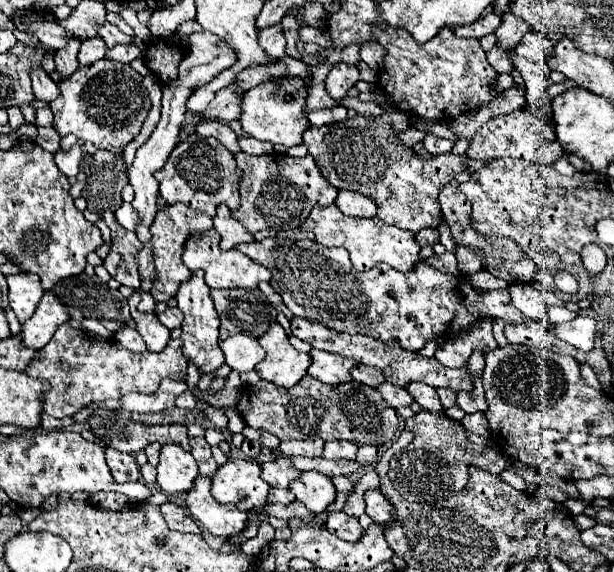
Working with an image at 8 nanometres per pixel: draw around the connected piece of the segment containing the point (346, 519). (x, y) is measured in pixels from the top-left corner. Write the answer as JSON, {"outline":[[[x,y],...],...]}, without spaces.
{"outline":[[[332,511],[326,519],[326,529],[334,535],[338,535],[344,541],[356,541],[362,537],[362,527],[356,517],[346,515],[344,511]]]}

